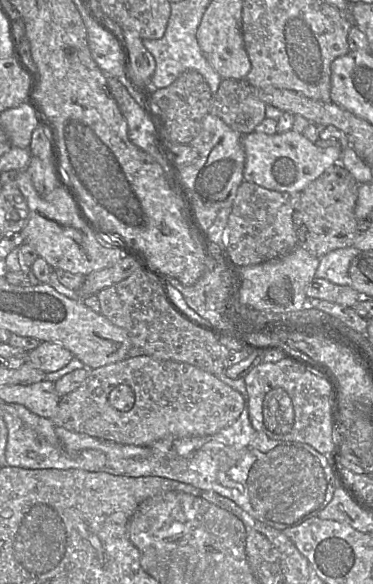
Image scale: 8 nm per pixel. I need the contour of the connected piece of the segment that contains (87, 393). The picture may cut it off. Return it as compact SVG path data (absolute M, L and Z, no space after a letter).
M139 355L90 370L86 380L77 389L60 398L57 413L50 420L52 420L55 426L60 426L69 431L86 434L104 441L110 441L116 444L148 447L156 441L167 437L190 438L213 435L233 423L240 416L243 406L244 399L242 395L222 382L216 375L187 363L172 360L157 360L149 355Z

